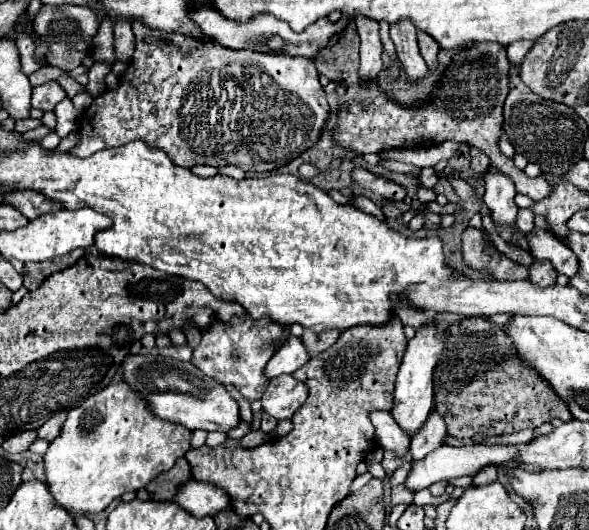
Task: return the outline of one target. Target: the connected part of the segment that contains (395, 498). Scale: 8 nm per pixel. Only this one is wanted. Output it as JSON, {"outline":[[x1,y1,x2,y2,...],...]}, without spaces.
{"outline":[[402,484,394,486,392,488,392,502,390,502,390,506,394,508,396,504,412,504,412,498,414,498,414,492,410,492,408,488,404,488]]}

